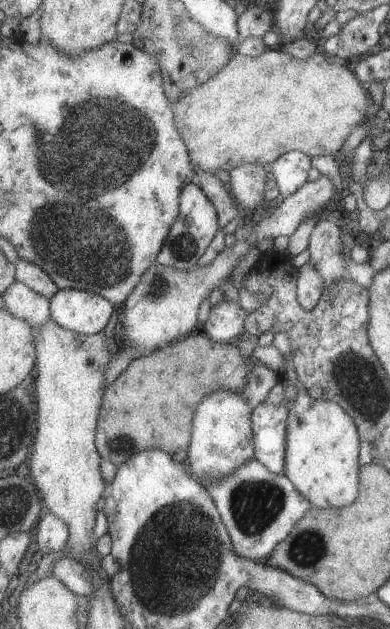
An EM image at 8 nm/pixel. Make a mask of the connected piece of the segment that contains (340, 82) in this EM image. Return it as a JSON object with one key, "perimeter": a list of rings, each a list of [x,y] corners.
{"perimeter":[[[278,48],[267,49],[255,58],[238,52],[213,80],[173,102],[177,130],[189,145],[195,170],[216,174],[219,170],[231,173],[247,163],[269,166],[289,151],[304,152],[310,159],[339,154],[349,134],[363,124],[367,108],[374,103],[350,65],[329,62],[328,57],[319,51],[307,60],[295,60]]]}

